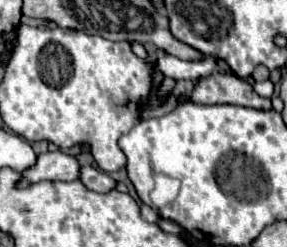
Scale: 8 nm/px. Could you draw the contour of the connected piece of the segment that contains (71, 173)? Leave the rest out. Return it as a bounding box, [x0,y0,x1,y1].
[17,151,79,189]

